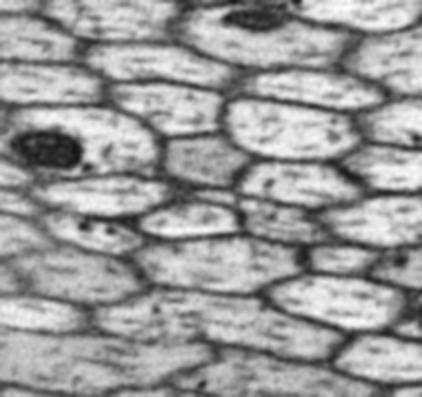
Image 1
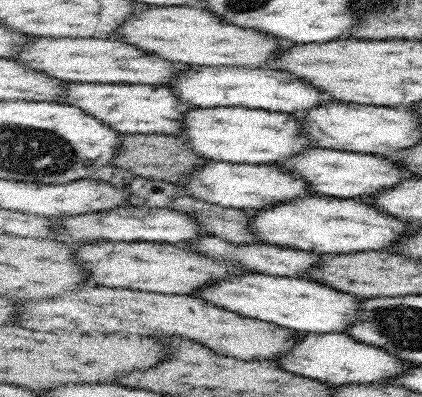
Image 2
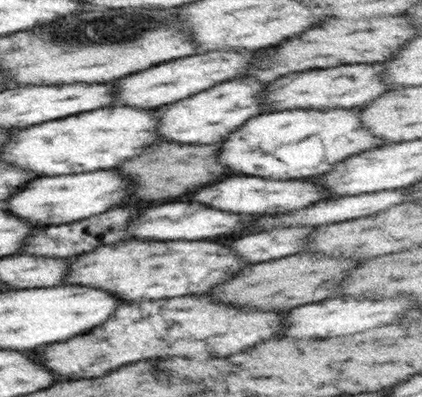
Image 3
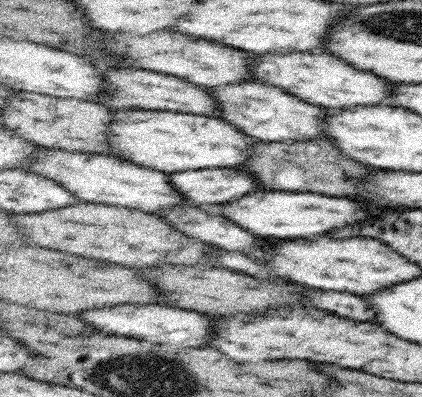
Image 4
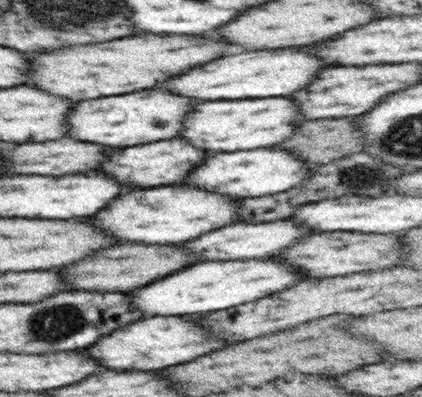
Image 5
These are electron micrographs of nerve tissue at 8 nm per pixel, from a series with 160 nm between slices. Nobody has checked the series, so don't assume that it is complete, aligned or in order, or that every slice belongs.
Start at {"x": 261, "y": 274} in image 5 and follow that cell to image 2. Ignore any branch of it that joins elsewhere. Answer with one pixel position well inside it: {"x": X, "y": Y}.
{"x": 303, "y": 306}

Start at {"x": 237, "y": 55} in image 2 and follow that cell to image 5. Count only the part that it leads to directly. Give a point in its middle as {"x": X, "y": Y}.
{"x": 295, "y": 20}

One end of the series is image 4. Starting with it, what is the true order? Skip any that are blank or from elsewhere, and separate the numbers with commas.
4, 3, 1, 2, 5

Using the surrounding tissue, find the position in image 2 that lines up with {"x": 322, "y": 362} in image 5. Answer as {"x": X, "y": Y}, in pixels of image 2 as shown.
{"x": 126, "y": 374}

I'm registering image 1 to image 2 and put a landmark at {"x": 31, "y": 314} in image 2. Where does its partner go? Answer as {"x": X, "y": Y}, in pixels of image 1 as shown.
{"x": 39, "y": 312}

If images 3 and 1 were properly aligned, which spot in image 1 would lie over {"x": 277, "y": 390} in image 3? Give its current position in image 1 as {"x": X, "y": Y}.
{"x": 149, "y": 391}

